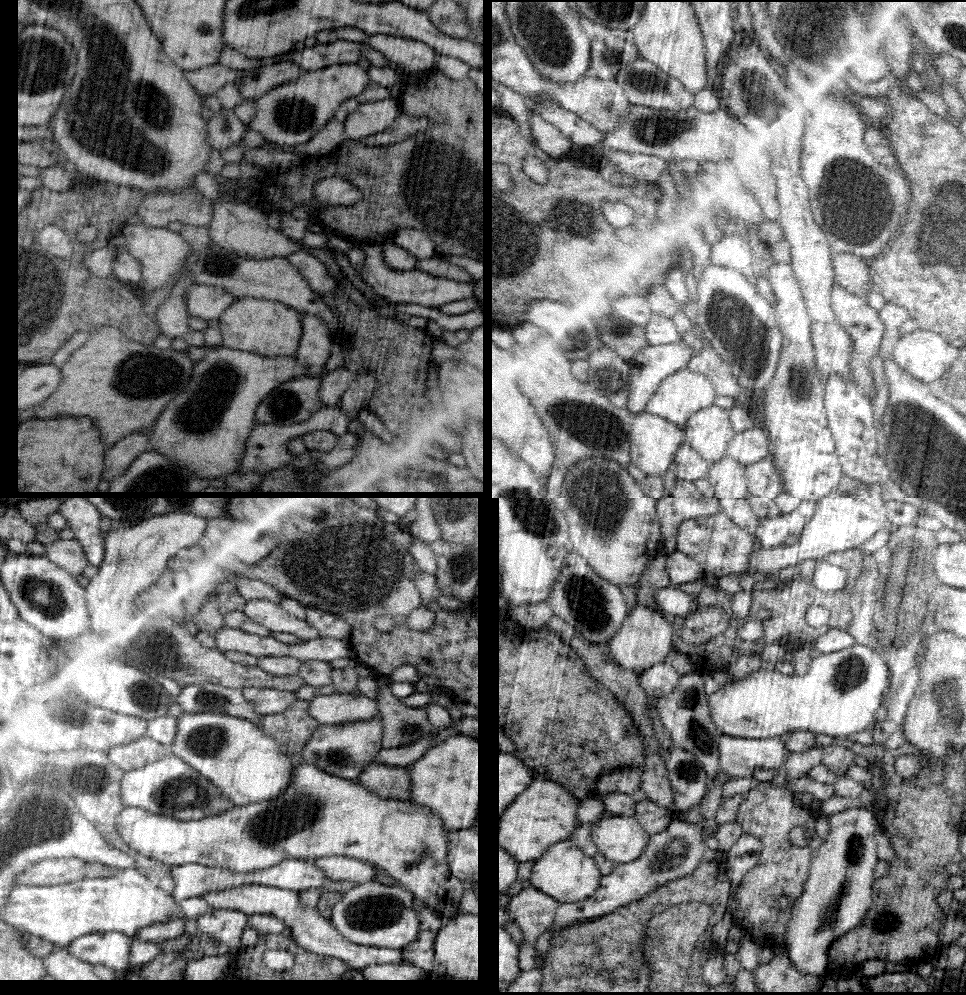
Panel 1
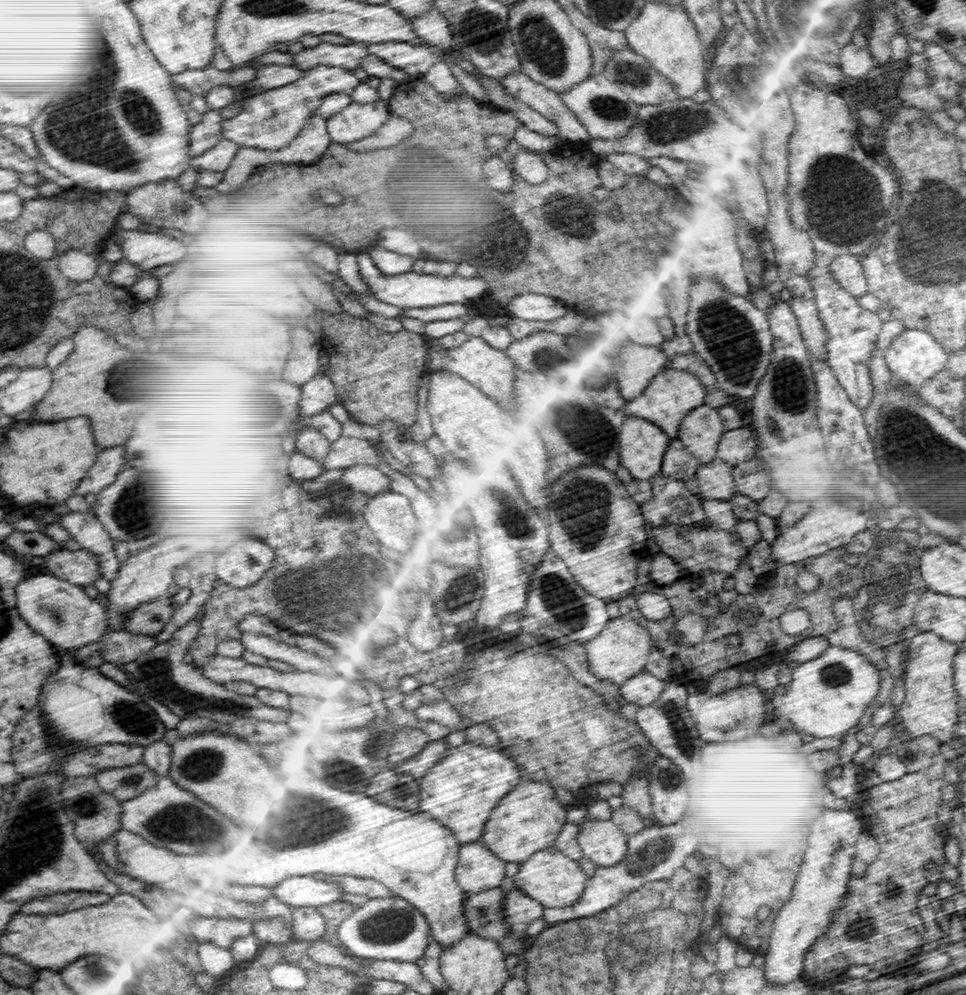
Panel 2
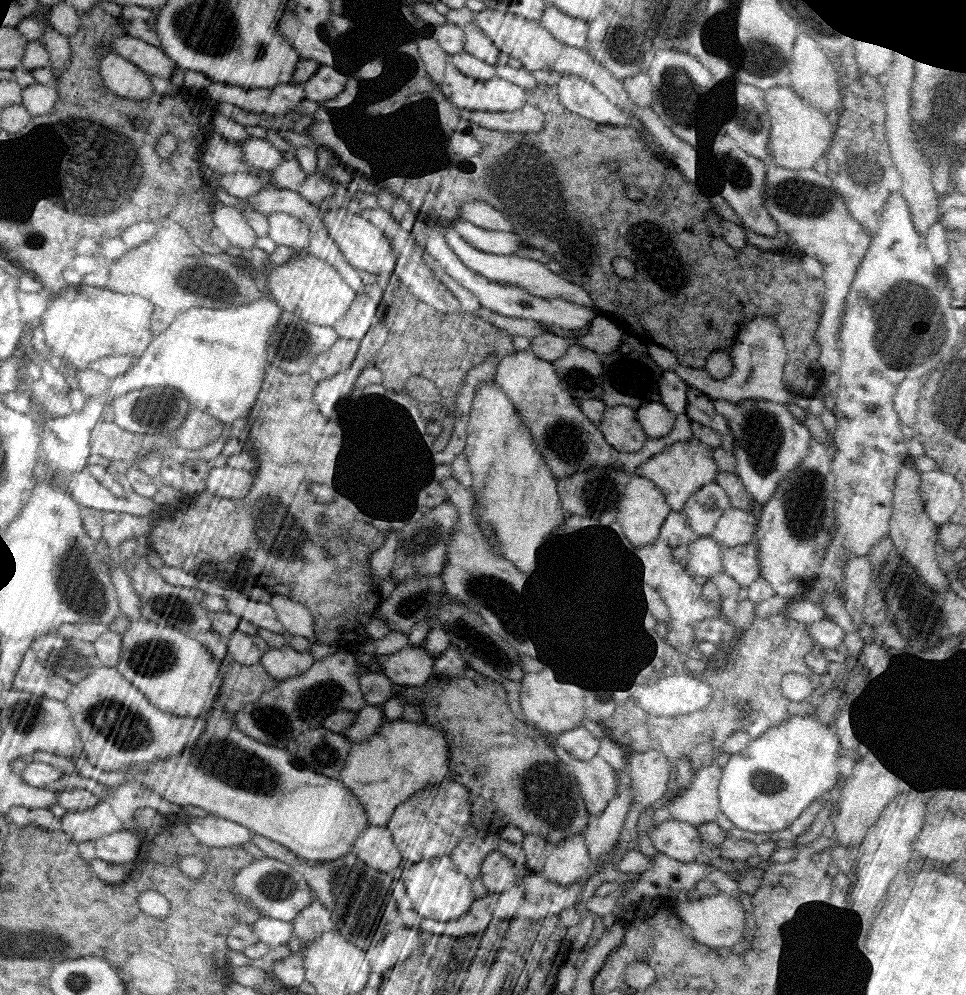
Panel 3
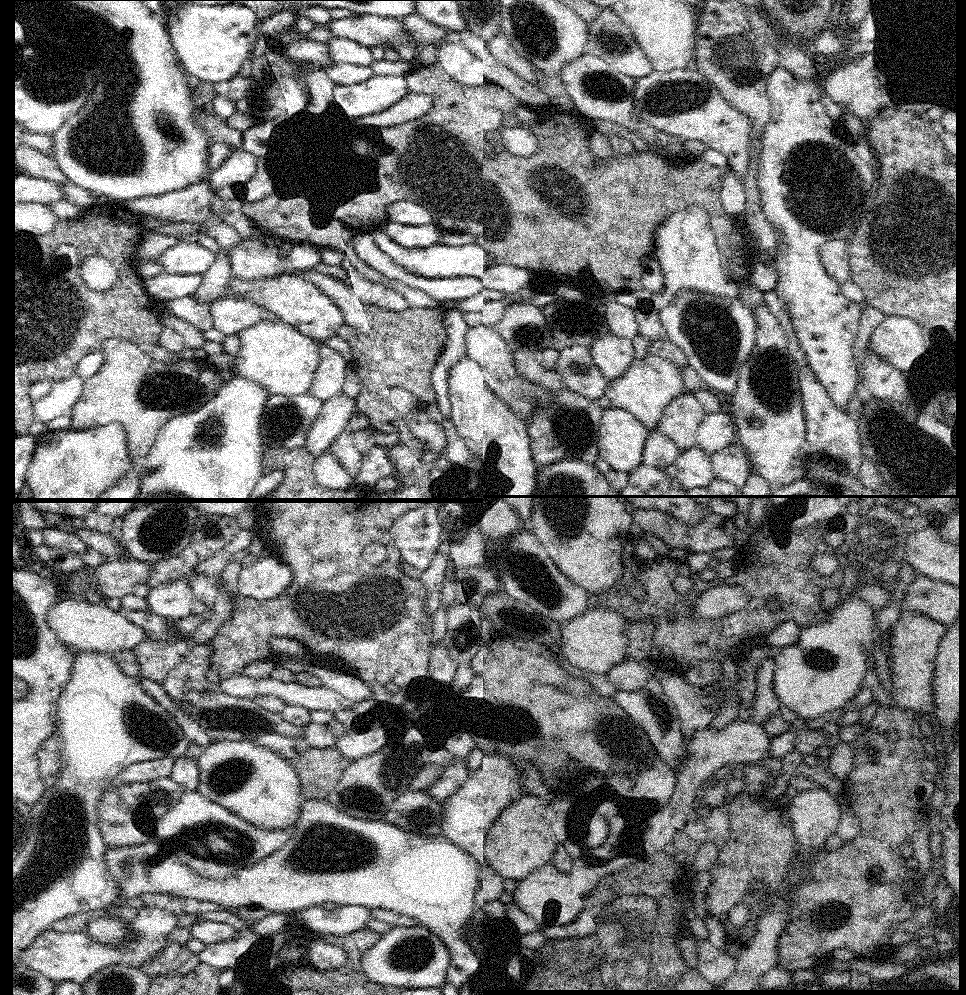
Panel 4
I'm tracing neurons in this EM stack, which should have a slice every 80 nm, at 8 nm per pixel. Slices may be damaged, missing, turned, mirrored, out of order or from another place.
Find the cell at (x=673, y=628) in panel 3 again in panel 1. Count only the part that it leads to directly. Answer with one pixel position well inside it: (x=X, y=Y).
(x=689, y=498)

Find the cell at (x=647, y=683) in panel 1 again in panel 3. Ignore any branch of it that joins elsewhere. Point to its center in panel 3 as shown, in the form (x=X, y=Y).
(x=581, y=744)

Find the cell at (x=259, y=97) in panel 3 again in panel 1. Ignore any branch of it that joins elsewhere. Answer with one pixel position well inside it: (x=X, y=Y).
(x=158, y=209)

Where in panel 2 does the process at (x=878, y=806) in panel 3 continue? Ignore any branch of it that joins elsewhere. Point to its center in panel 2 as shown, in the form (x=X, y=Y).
(x=931, y=709)

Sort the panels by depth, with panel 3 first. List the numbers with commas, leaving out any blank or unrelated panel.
3, 4, 2, 1

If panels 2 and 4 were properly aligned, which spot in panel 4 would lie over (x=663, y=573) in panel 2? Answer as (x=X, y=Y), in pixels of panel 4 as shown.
(x=643, y=556)

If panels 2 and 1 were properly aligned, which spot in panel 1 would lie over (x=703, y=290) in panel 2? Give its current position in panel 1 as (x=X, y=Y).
(x=716, y=291)

